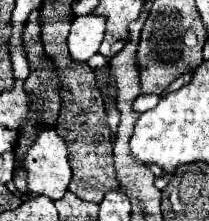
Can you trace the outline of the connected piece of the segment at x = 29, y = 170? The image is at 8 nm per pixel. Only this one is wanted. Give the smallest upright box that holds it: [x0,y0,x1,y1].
[16,125,72,201]

